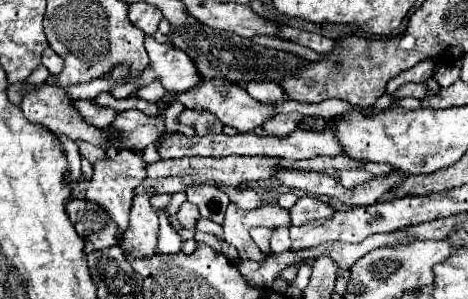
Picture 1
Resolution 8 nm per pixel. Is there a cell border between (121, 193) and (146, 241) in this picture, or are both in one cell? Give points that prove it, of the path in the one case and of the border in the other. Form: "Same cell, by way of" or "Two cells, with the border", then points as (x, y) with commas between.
Two cells, with the border (120, 237), (123, 234), (125, 234), (126, 229), (128, 229), (129, 227), (129, 216), (133, 200), (135, 199), (135, 195)

